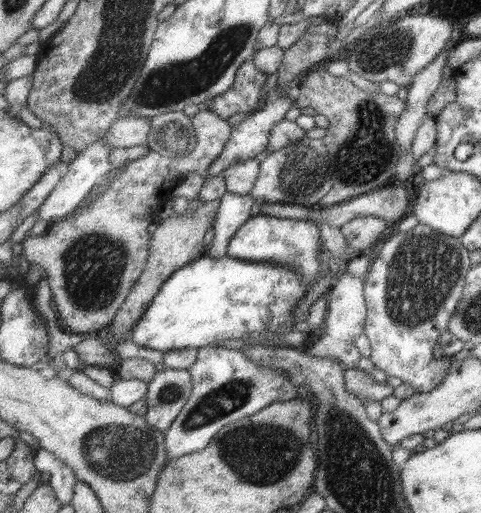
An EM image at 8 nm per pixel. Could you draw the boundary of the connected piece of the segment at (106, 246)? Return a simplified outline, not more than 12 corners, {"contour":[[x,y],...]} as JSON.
{"contour":[[190,118],[193,150],[130,161],[83,208],[25,237],[59,321],[106,328],[141,276],[147,226],[185,171],[205,169],[230,126]]}

